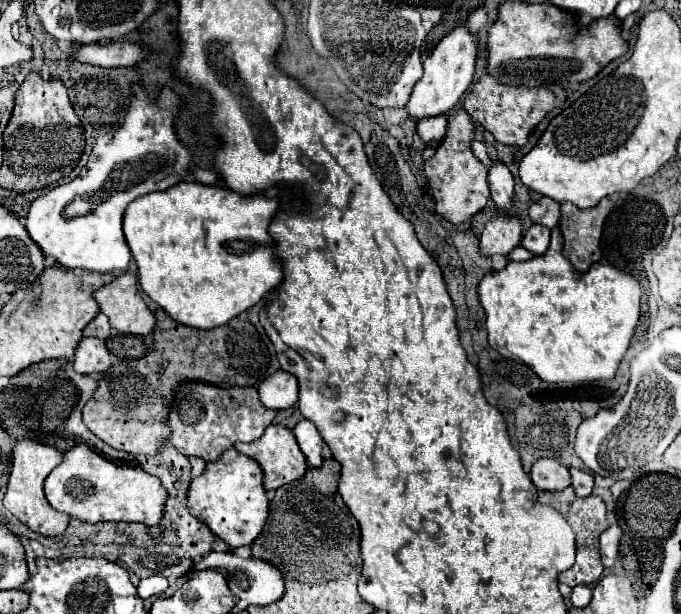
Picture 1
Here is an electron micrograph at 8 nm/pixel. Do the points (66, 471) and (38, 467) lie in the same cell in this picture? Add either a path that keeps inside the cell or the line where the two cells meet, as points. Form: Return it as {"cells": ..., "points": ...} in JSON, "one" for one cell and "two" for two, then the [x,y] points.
{"cells":"two","points":[[64,453],[62,463],[46,477],[44,491],[48,503],[56,511],[66,513],[71,518]]}

